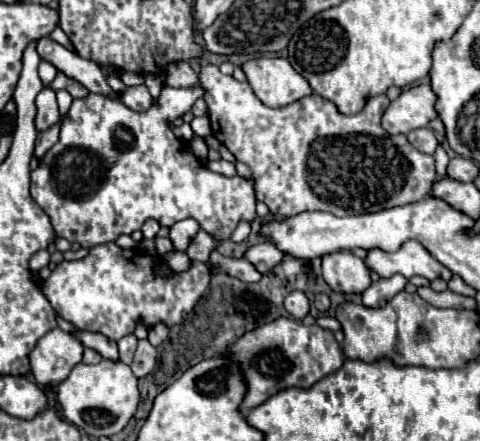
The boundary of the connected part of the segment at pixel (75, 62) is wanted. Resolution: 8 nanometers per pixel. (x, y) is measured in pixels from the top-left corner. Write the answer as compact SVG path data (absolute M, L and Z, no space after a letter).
M50 38L38 40L38 54L42 60L46 60L46 62L54 64L58 70L62 70L66 76L78 80L92 94L102 94L106 98L118 100L118 94L108 86L100 66L94 64L92 60L86 60L86 58L78 56L76 52L66 50L64 46L60 46L58 42L54 42Z

